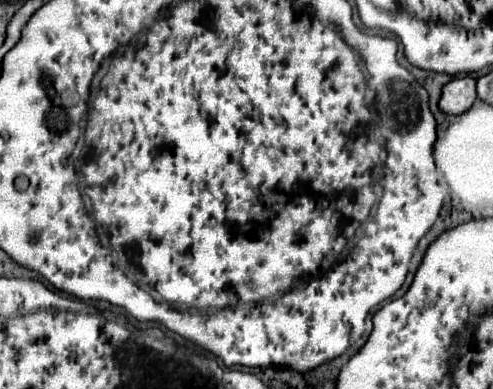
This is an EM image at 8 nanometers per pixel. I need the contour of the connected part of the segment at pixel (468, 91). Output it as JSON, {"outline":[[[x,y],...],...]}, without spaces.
{"outline":[[[466,76],[466,78],[454,78],[450,80],[440,98],[440,110],[446,114],[462,114],[466,112],[474,100],[476,100],[476,80]]]}

